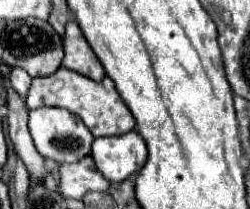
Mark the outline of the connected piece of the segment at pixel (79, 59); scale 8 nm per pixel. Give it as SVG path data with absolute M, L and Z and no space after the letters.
M76 21L66 23L62 41L64 41L64 61L62 61L64 67L70 67L72 71L88 75L96 81L100 81L104 77L104 67L98 61L98 57L94 55L94 51L90 49L90 45L84 39Z

